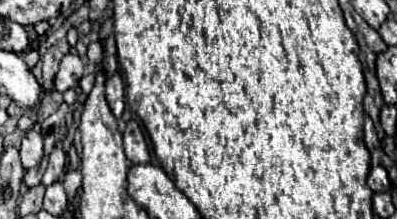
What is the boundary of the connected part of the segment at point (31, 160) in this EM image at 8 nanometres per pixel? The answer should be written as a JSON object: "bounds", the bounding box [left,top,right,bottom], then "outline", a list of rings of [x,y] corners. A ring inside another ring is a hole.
{"bounds":[20,130,44,168],"outline":[[[36,130],[26,132],[26,136],[22,138],[22,146],[20,146],[20,158],[22,158],[24,168],[40,166],[44,158],[44,138],[40,132]]]}

